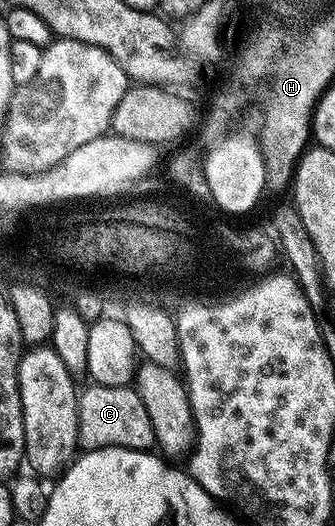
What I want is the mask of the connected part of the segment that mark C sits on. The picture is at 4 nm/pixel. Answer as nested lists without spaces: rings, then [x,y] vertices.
[[[91,383],[90,388],[82,388],[78,394],[78,442],[83,449],[92,448],[136,448],[150,450],[156,441],[152,422],[148,418],[148,410],[144,410],[144,402],[140,394],[130,386],[108,386]]]

